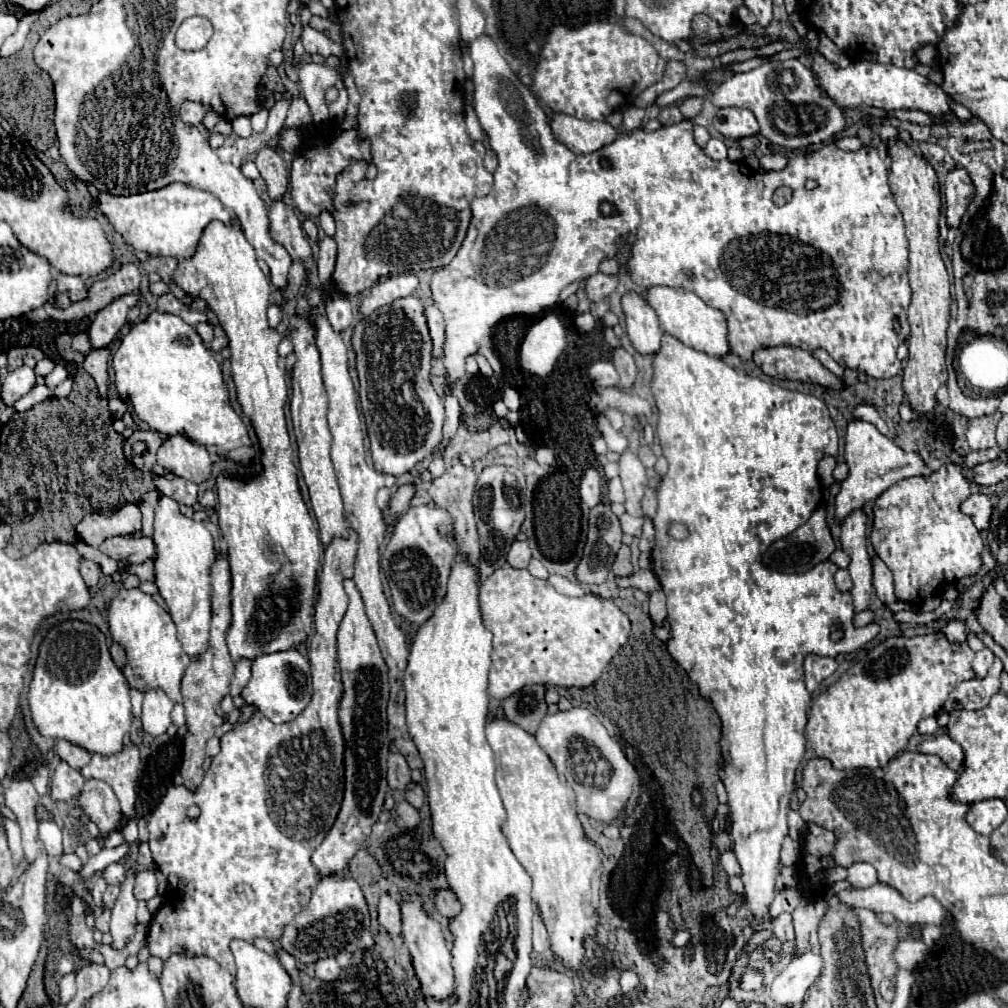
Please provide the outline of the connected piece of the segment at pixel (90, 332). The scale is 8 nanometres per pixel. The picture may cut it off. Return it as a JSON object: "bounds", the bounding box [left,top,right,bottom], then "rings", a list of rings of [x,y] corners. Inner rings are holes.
{"bounds":[85,295,139,349],"rings":[[[123,295],[117,297],[111,305],[107,305],[105,309],[101,309],[95,317],[95,321],[89,325],[89,329],[85,331],[89,337],[89,343],[93,349],[105,347],[121,329],[121,325],[127,319],[127,311],[129,307],[139,303],[139,295]]]}

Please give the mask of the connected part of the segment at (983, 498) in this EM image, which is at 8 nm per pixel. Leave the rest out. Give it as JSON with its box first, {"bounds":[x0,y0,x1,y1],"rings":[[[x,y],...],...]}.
{"bounds":[961,493,993,531],"rings":[[[975,493],[967,501],[963,501],[961,511],[973,519],[973,523],[975,523],[975,527],[979,531],[985,531],[989,527],[989,521],[991,521],[993,505],[991,505],[991,501],[989,501],[987,495]]]}

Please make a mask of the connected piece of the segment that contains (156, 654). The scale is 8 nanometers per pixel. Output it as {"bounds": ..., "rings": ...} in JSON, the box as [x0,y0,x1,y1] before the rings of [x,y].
{"bounds":[109,589,189,703],"rings":[[[121,589],[109,607],[109,631],[113,639],[125,647],[127,665],[123,675],[131,687],[141,691],[161,687],[175,703],[181,703],[181,677],[189,665],[189,655],[183,651],[171,615],[153,601],[151,595],[139,589]]]}

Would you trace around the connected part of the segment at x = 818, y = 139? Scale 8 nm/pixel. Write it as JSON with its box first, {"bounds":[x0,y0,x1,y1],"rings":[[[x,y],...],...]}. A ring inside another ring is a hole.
{"bounds":[711,59,845,149],"rings":[[[797,59],[773,61],[753,71],[737,73],[715,89],[711,101],[715,107],[751,109],[761,125],[761,135],[785,149],[821,145],[845,127],[843,111],[839,105],[835,105],[835,101],[831,101],[831,97],[819,89],[819,85],[813,81],[811,69]]]}

